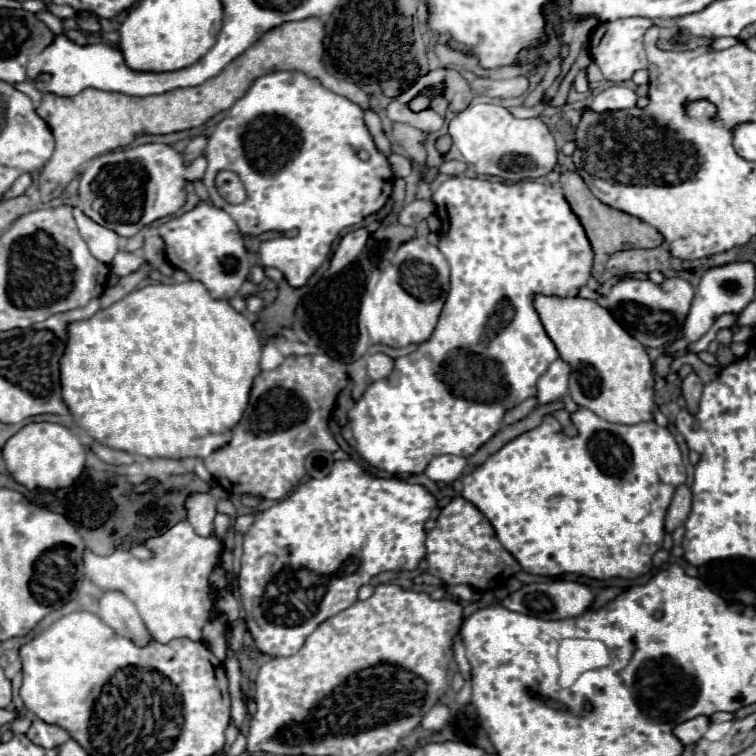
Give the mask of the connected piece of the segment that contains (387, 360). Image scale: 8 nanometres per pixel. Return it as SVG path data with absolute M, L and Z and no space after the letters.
M378 352L378 354L368 356L366 364L368 364L368 376L370 376L372 380L382 380L382 378L386 378L386 376L392 372L394 360L392 360L390 356Z

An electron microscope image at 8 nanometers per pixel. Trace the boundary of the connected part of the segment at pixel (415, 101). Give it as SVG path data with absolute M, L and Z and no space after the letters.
M418 94L418 96L414 96L414 98L408 102L408 108L410 108L412 112L422 112L422 110L428 110L428 108L430 108L430 100L432 100L432 96Z

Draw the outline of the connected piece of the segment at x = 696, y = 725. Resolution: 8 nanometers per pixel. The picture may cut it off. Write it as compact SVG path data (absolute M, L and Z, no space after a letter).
M696 716L696 718L688 720L688 722L678 724L678 726L674 728L674 734L678 736L678 740L680 740L684 746L688 746L688 744L698 742L698 740L704 736L704 732L708 730L708 726L710 726L710 718L708 718L708 716Z

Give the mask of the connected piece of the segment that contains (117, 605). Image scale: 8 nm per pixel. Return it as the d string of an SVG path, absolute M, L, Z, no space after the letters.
M104 592L100 598L98 616L116 634L132 640L136 646L146 646L152 642L152 636L144 628L144 622L136 606L122 592Z

